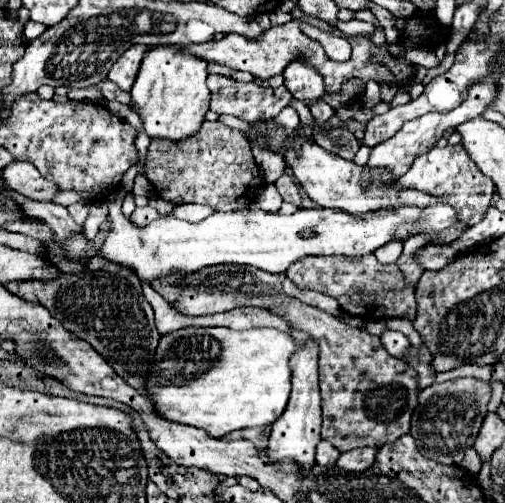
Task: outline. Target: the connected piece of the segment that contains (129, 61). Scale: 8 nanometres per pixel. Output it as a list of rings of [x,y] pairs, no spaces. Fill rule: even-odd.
[[[133,46],[129,48],[109,70],[109,80],[115,82],[121,90],[129,92],[133,82],[135,82],[135,76],[139,72],[139,66],[141,66],[141,58],[143,54],[149,50],[149,46]]]

